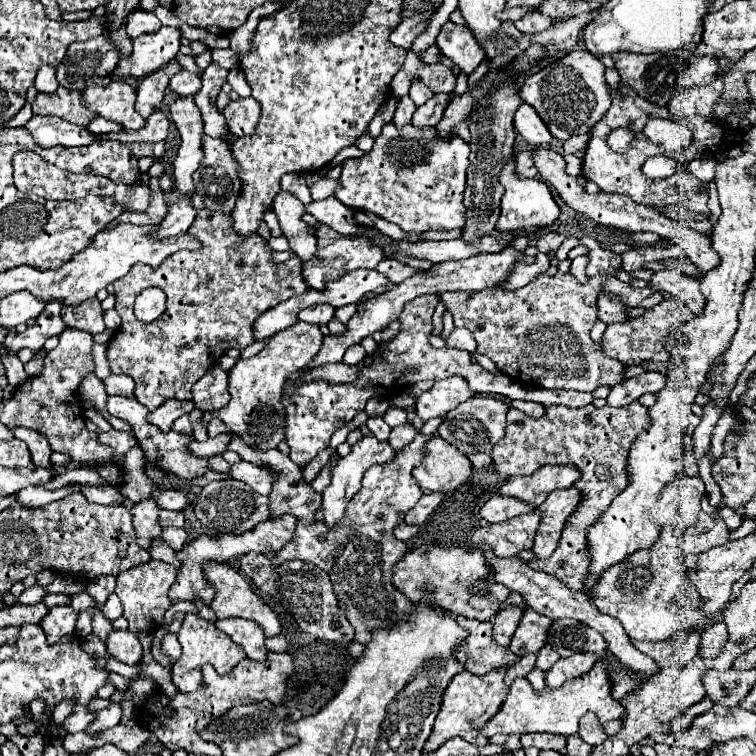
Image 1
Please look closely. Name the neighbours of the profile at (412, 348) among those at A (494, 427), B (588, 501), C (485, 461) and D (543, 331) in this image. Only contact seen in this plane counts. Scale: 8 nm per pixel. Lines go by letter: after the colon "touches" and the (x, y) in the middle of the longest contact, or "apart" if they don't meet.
A: touches (484, 394)
B: touches (568, 406)
C: apart
D: touches (563, 389)

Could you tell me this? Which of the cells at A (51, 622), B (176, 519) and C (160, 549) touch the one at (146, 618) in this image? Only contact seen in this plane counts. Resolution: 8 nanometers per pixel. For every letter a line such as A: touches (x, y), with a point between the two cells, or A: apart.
A: apart
B: apart
C: touches (165, 561)

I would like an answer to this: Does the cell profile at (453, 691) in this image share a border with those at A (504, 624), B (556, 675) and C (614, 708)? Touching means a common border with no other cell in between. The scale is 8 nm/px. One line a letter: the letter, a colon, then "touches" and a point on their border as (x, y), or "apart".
A: apart
B: apart
C: touches (491, 717)

